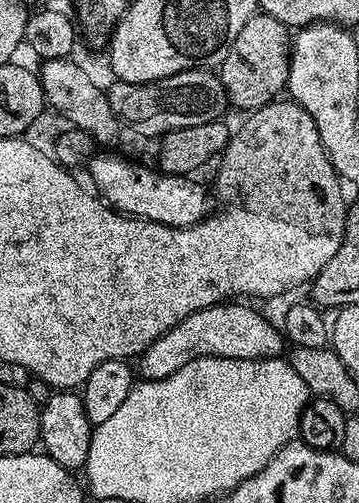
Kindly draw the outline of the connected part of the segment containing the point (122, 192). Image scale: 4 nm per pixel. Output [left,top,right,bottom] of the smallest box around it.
[88,153,212,229]

